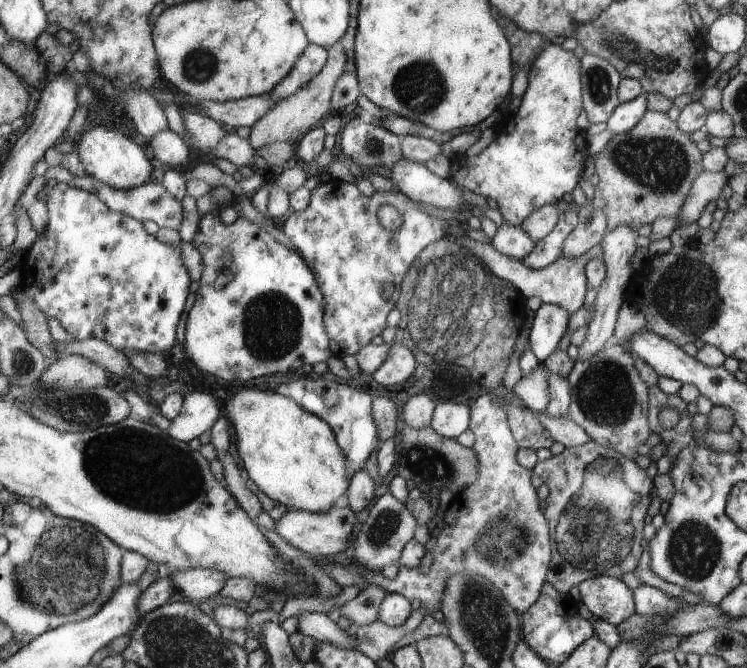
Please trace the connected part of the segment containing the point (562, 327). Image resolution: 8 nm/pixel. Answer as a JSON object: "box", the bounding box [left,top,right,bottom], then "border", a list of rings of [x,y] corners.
{"box":[528,303,570,363],"border":[[[542,303],[534,313],[528,338],[530,350],[543,363],[550,354],[556,352],[558,342],[568,332],[570,314],[564,307]]]}

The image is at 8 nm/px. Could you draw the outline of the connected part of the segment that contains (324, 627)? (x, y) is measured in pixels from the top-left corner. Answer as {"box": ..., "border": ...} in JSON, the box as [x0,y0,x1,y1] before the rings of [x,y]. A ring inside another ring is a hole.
{"box":[295,611,356,649],"border":[[[306,611],[295,617],[298,619],[297,630],[316,639],[318,643],[330,642],[334,646],[350,649],[356,646],[350,634],[334,620],[330,620],[326,613]]]}

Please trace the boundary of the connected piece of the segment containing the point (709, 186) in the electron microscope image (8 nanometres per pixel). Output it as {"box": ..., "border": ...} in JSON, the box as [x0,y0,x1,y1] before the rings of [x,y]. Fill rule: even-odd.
{"box":[676,171,729,228],"border":[[[704,171],[700,177],[697,177],[692,192],[685,202],[685,208],[682,209],[682,214],[677,215],[678,223],[676,228],[697,222],[708,202],[717,200],[728,182],[729,176],[726,174],[726,171]]]}

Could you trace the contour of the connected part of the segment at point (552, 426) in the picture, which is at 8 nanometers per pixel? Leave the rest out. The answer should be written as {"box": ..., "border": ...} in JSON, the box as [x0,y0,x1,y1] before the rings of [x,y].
{"box":[538,412,592,447],"border":[[[539,412],[538,416],[540,416],[540,422],[544,424],[544,428],[552,434],[552,438],[556,442],[562,442],[566,447],[582,446],[582,444],[592,441],[590,434],[569,417],[550,418],[544,412]]]}

